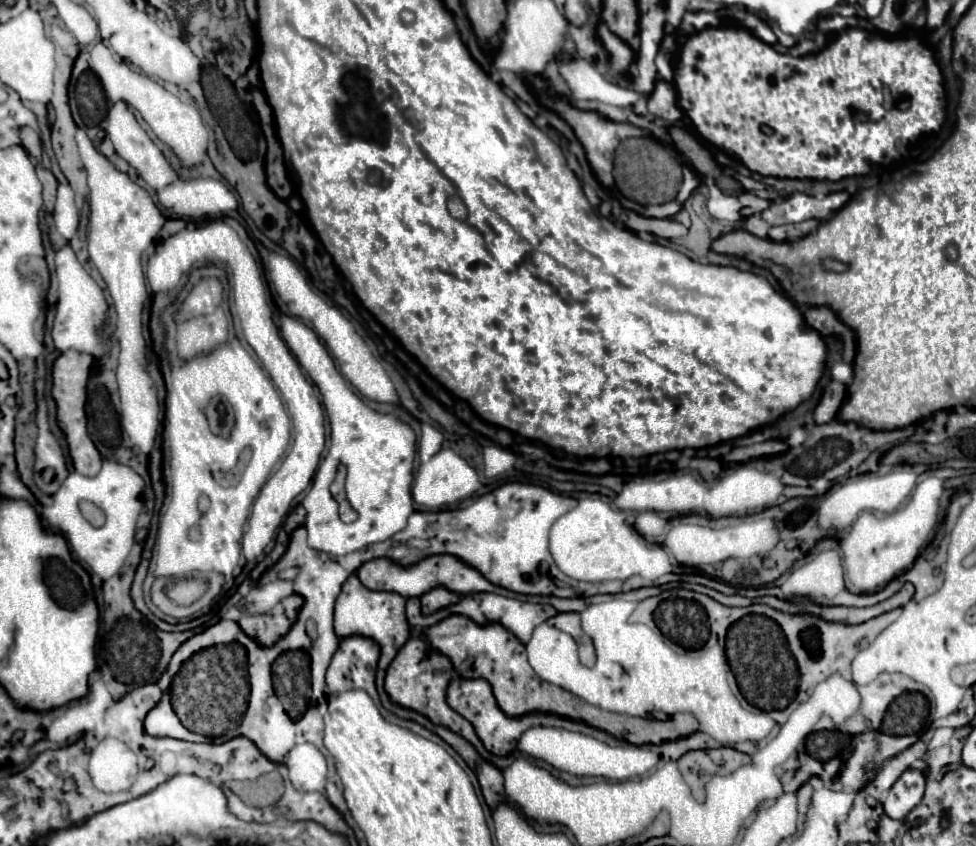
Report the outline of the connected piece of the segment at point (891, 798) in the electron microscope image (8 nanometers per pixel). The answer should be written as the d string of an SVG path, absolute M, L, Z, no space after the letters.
M907 769L885 797L883 803L885 813L895 821L903 821L909 815L909 811L921 801L923 791L925 791L925 775L921 771Z

